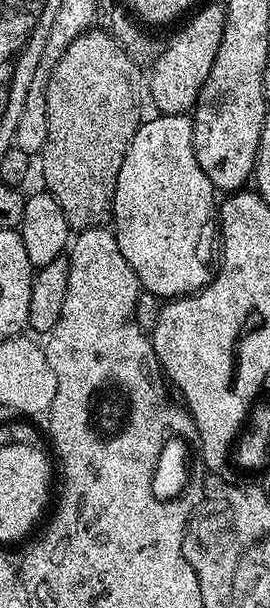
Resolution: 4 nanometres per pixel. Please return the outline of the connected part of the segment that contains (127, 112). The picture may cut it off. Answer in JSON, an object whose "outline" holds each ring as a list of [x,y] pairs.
{"outline":[[[104,28],[78,35],[52,69],[46,88],[48,139],[38,155],[38,170],[40,166],[44,173],[43,189],[58,200],[73,231],[104,226],[112,217],[118,172],[142,120],[136,96],[139,73],[134,59]]]}

